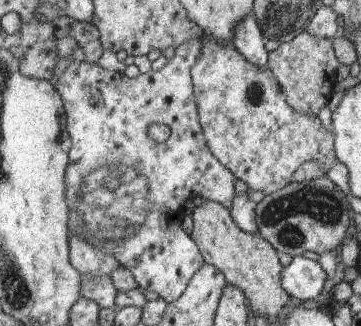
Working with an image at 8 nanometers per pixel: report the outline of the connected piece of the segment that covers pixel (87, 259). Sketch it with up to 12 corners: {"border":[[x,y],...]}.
{"border":[[70,235],[70,260],[82,274],[111,275],[119,260],[82,235]]}

